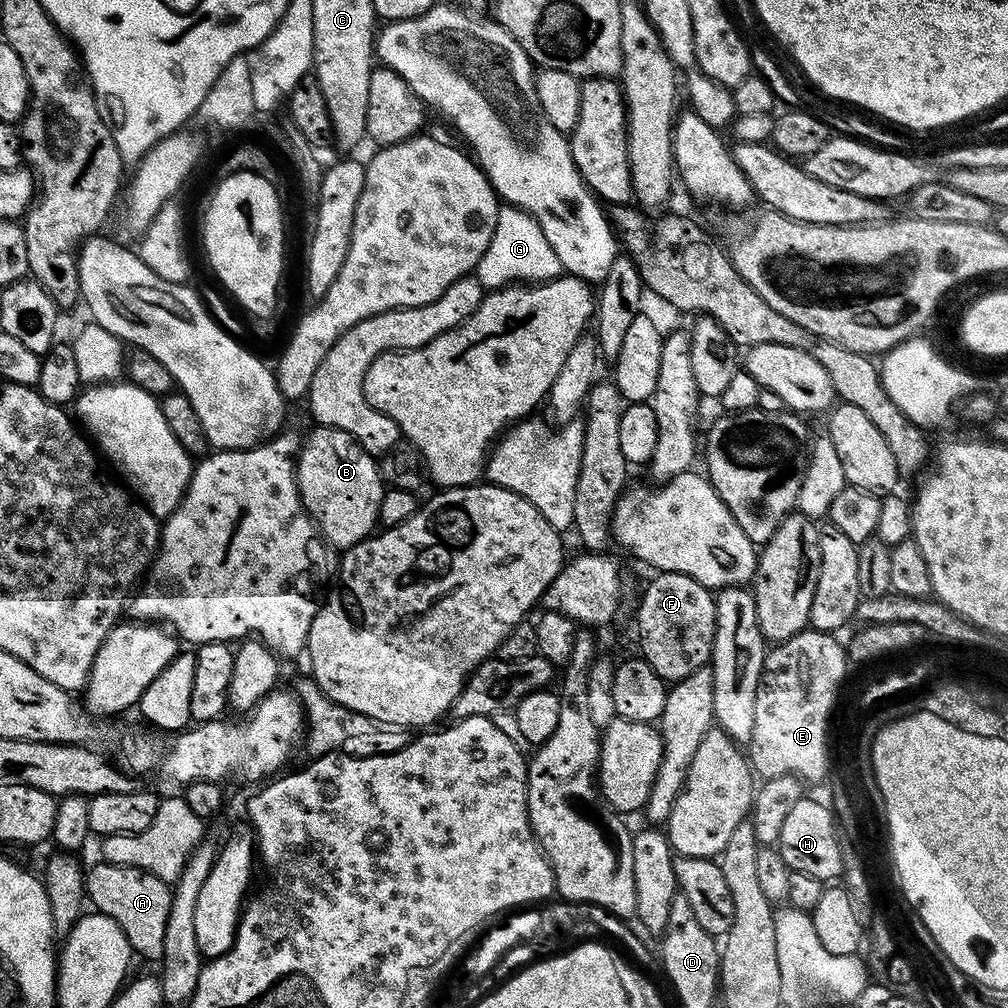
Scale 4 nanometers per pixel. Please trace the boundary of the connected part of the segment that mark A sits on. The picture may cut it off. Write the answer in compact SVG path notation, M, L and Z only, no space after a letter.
M97 862L92 869L87 869L84 891L95 911L118 922L137 957L145 956L152 962L159 962L164 953L162 942L166 939L166 918L170 918L172 901L172 888L165 880L130 866Z

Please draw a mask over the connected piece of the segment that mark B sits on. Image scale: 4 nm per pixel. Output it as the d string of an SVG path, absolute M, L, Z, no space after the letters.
M316 426L313 427L313 429L313 432L308 436L308 440L306 436L306 439L303 441L303 443L301 443L300 451L295 457L296 485L300 491L300 501L304 504L304 508L308 512L309 516L315 520L317 528L320 529L320 535L324 537L325 541L327 541L327 543L331 545L333 549L347 550L353 548L358 542L362 542L367 536L373 535L374 529L377 527L380 519L380 507L382 506L382 498L384 497L386 491L386 485L380 478L380 469L377 461L350 434L346 434L337 428L325 428L323 426Z

